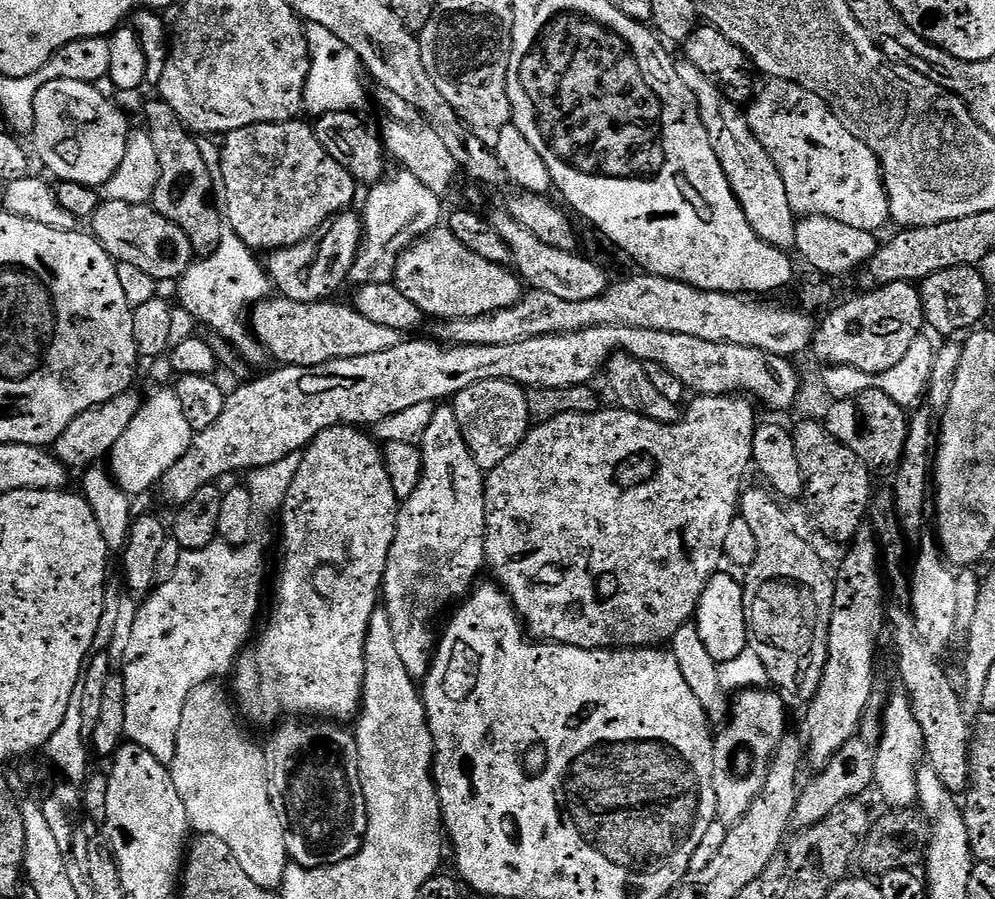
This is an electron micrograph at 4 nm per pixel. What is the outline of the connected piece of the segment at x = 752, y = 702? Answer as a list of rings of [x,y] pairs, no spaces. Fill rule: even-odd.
[[[767,687],[741,691],[731,701],[726,723],[715,733],[714,790],[716,791],[716,819],[734,825],[744,817],[764,784],[766,769],[786,735],[788,716],[784,713],[785,697]]]

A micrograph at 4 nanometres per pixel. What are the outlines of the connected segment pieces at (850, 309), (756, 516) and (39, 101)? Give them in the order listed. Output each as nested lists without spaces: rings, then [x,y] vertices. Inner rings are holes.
[[[906,282],[881,284],[864,291],[868,292],[845,304],[837,303],[831,309],[833,312],[819,323],[814,353],[818,359],[825,360],[825,365],[856,367],[866,375],[880,375],[906,358],[914,338],[925,331],[924,302],[919,287]]]
[[[759,487],[741,491],[738,509],[739,519],[749,523],[758,538],[756,560],[746,569],[748,577],[742,580],[748,643],[761,658],[769,681],[781,693],[811,698],[828,668],[836,581],[823,558],[796,533],[784,513],[785,505],[767,487]]]
[[[55,80],[46,82],[34,98],[35,155],[38,160],[40,155],[57,181],[82,182],[91,188],[103,186],[126,158],[128,120],[98,89],[96,84],[81,80]]]

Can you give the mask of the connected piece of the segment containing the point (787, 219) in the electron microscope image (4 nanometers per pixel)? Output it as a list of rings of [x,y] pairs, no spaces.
[[[687,58],[681,59],[677,63],[676,69],[678,70],[678,78],[682,78],[682,82],[696,98],[700,117],[706,126],[706,134],[710,134],[710,146],[714,146],[714,154],[718,154],[718,162],[734,190],[734,198],[738,198],[738,202],[742,206],[742,214],[746,214],[746,222],[750,222],[754,234],[758,234],[758,238],[762,238],[762,242],[766,242],[775,248],[795,249],[798,216],[790,206],[790,198],[786,194],[786,182],[782,182],[782,174],[778,174],[778,166],[774,166],[770,154],[762,146],[762,142],[758,142],[754,130],[750,130],[747,115],[742,111],[741,105],[727,100],[708,81],[706,74],[702,74],[702,70],[698,70],[698,66],[691,64]]]

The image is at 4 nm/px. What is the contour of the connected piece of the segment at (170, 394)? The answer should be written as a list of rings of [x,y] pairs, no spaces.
[[[175,390],[156,391],[160,392],[141,403],[138,414],[132,419],[130,426],[126,426],[126,434],[122,434],[118,442],[114,442],[106,460],[118,487],[133,498],[139,497],[139,492],[155,489],[170,466],[174,466],[174,462],[178,462],[178,458],[182,458],[182,454],[186,454],[186,450],[190,450],[192,445],[194,433],[190,422],[186,422],[182,405],[178,403],[178,394]]]

